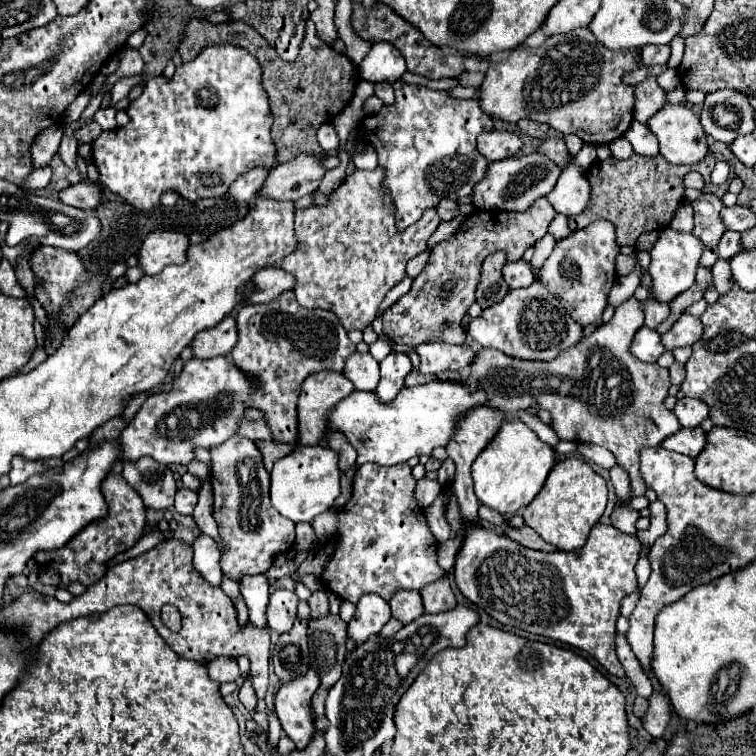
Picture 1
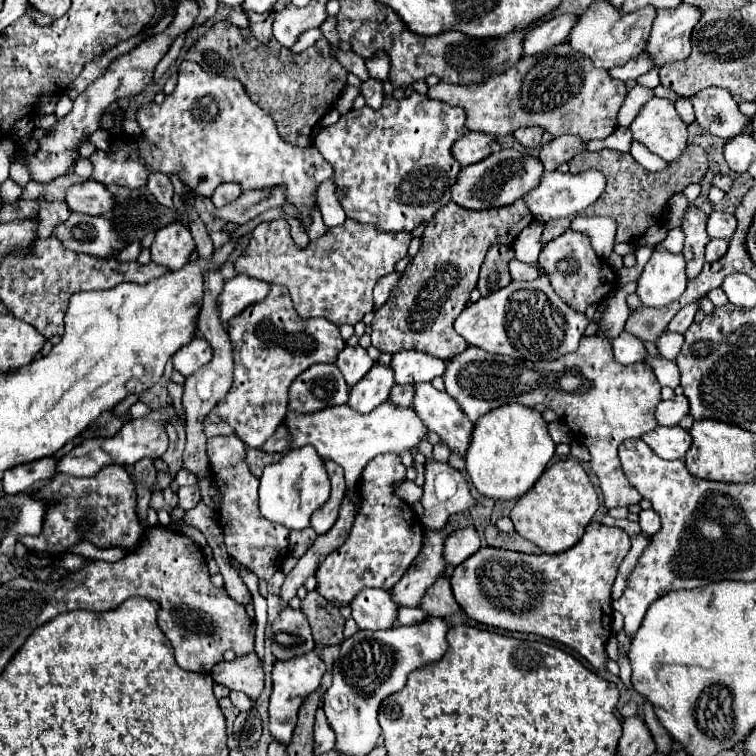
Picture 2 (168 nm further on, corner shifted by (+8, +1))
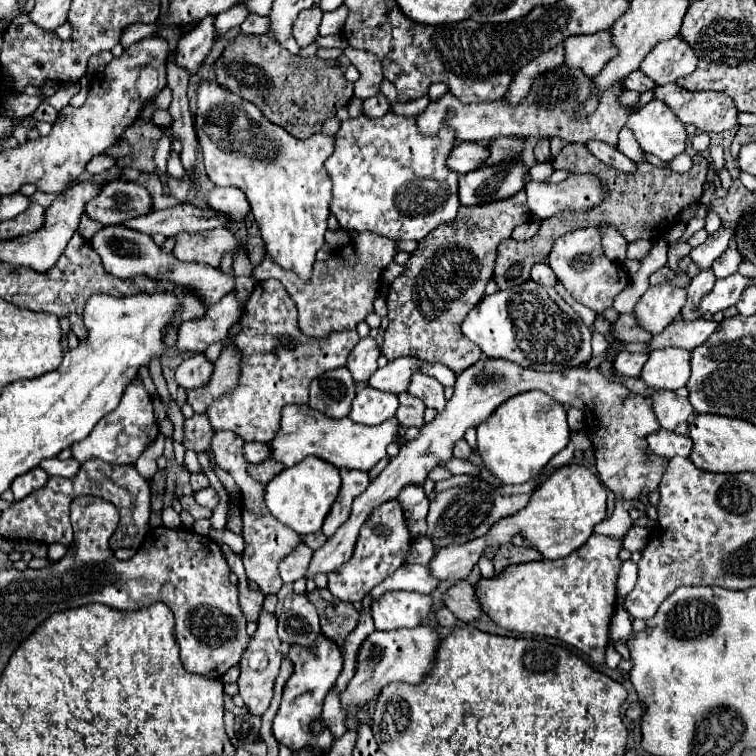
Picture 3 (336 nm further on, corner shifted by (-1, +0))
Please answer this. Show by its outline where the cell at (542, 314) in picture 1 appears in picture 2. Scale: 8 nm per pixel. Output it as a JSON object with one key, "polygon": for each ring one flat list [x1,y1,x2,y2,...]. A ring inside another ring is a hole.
{"polygon":[[540,270,540,276,532,282,510,282,506,288,482,296,476,304,468,304,462,314,456,318,454,328,456,332,470,344,478,346,490,354,506,354,518,360,554,360,578,348,578,342,588,326,588,318,580,312,574,312,568,304,564,304,558,294,552,290,546,274]]}

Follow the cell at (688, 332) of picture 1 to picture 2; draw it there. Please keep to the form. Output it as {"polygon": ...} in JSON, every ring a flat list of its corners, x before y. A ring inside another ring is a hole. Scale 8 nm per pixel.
{"polygon":[[698,302,684,306,684,308,672,318,672,322,666,326,666,332,678,332,678,334,684,334,684,332,690,328,690,324,694,322,696,310,700,310,700,304,698,304]]}

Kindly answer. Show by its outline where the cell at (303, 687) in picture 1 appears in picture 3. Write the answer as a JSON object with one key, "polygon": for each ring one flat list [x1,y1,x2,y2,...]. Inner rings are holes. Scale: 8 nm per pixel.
{"polygon":[[319,635,317,643,313,643,313,647,289,647,289,659,295,665,295,671,285,683,283,699,281,699,279,711,273,719,273,735,281,745,289,747,291,751,301,751,301,749,309,747,315,753,325,755,325,753,329,753,335,739,331,733,325,733,325,725,319,735,313,733,311,723,321,721,323,699,343,669,341,649,329,637]]}

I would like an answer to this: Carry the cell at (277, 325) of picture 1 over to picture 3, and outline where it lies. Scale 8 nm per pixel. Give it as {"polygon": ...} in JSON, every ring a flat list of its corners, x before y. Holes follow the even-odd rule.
{"polygon":[[261,281,241,315,241,331,233,339,241,357,239,381,225,397,215,399,207,417,215,431,229,429,243,441,269,443,281,421,281,409,291,403,307,403,309,383,325,371,345,367,349,351,359,343,357,331,333,333,325,339,309,339,299,331,297,309,281,281]]}

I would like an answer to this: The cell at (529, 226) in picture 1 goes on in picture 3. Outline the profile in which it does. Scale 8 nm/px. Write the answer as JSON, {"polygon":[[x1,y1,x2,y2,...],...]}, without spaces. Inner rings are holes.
{"polygon":[[525,191,513,197,477,207,459,207,453,223,443,223,431,231,403,265,405,271,389,285,387,307,389,327,383,335,381,355,389,361,417,357,425,363,441,363,457,375,479,361,481,349,461,333,461,321,481,301,485,285,493,275,497,245,511,237,517,225,531,219]]}

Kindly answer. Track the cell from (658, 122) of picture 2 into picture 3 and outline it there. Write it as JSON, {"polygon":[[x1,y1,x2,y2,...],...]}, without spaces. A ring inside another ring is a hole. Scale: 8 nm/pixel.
{"polygon":[[659,99,633,111,627,119,627,127,633,131,645,153,653,153,663,161,671,161,675,155,685,151,685,127]]}

